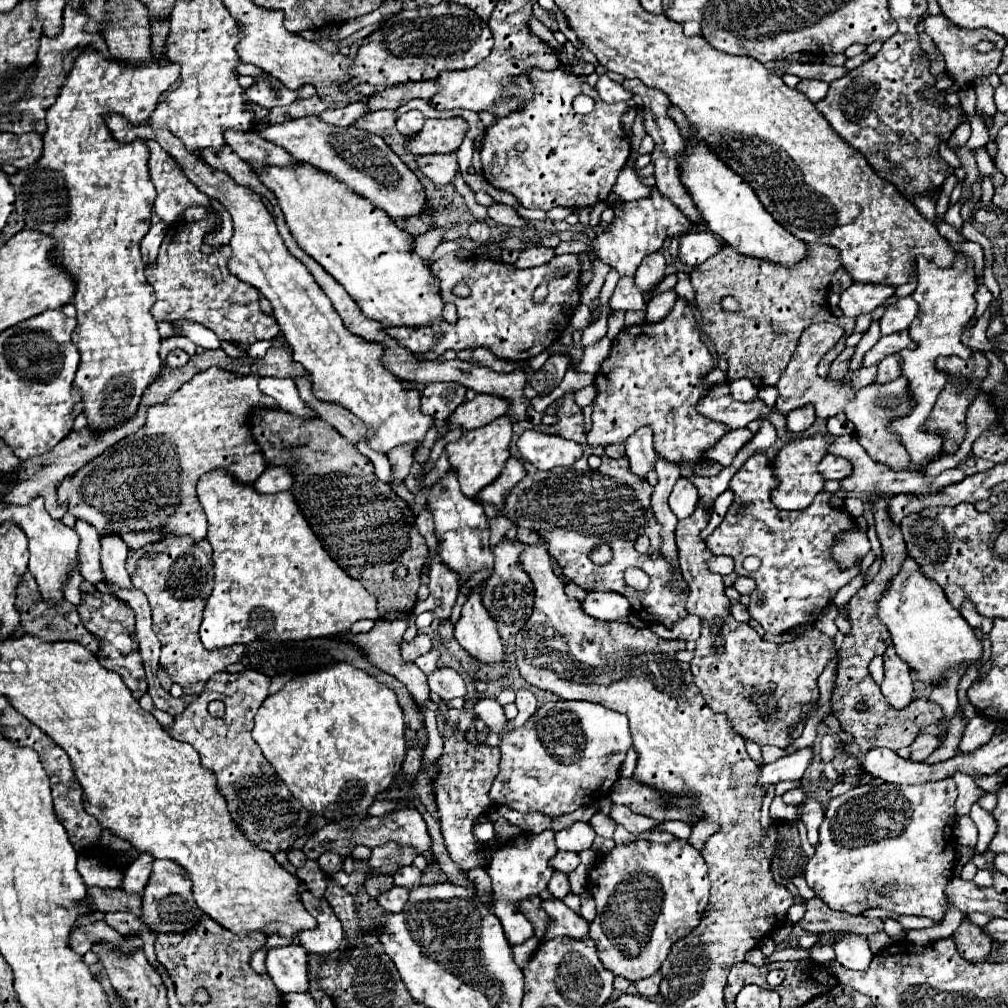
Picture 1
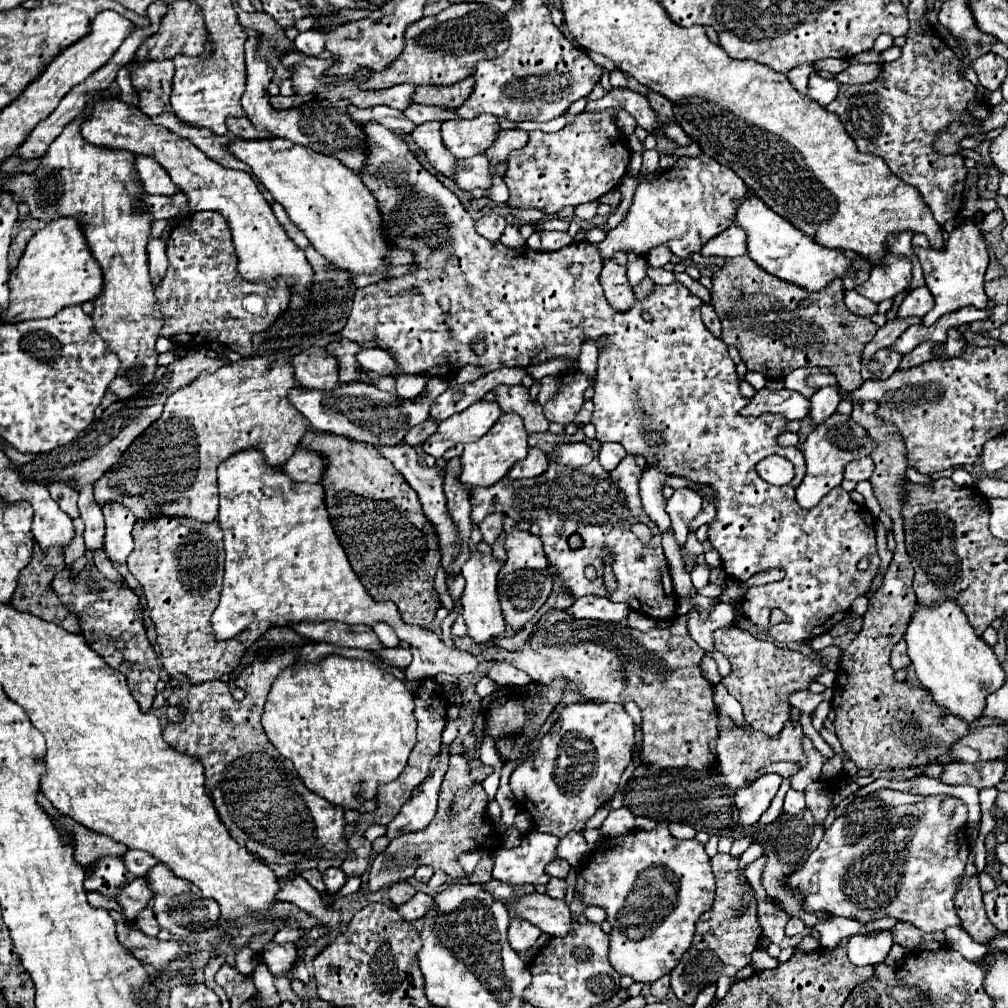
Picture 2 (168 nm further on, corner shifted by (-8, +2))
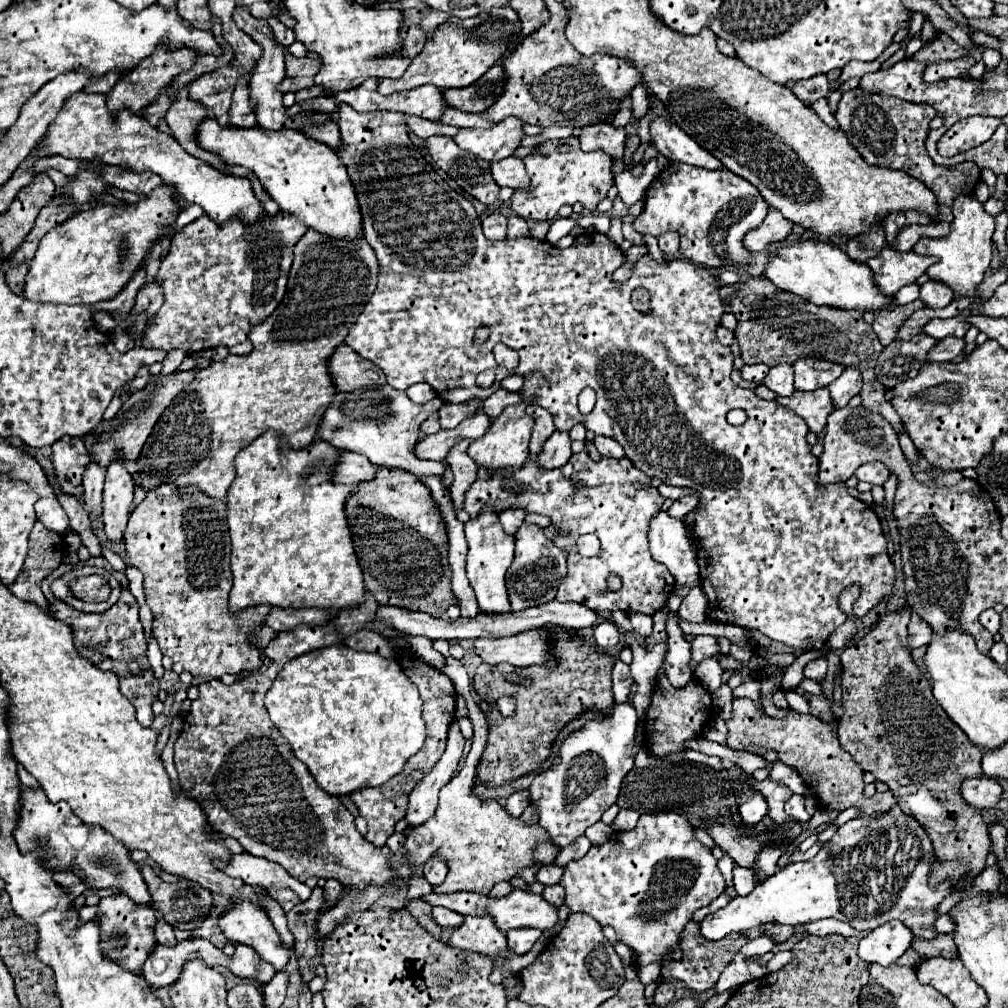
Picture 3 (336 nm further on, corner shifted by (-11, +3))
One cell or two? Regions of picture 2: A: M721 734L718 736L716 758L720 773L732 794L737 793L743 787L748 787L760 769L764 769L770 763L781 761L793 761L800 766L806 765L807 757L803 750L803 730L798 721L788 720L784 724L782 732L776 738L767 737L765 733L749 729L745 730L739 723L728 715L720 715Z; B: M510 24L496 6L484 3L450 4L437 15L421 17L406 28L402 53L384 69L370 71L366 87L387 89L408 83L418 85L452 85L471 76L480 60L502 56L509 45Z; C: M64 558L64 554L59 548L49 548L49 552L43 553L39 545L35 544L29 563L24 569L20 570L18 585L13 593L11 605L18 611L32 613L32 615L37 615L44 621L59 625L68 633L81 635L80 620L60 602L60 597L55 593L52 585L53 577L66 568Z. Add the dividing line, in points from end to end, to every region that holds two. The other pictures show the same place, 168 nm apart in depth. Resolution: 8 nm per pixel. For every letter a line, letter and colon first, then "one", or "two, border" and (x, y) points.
A: one
B: one
C: one

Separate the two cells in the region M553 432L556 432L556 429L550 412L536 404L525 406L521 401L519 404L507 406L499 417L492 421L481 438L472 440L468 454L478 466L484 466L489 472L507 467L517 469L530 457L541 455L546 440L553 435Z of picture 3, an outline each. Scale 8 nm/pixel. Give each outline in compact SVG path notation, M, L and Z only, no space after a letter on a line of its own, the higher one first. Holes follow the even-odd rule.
M523 401L519 404L507 406L499 417L495 418L489 425L487 432L472 440L468 448L468 454L478 466L484 466L489 472L498 471L507 467L520 468L530 458L530 438L533 431L535 419L526 412L527 406Z
M529 404L526 408L529 416L535 419L533 431L530 438L530 457L541 455L546 440L556 432L554 420L550 416L550 412L545 411L541 406Z

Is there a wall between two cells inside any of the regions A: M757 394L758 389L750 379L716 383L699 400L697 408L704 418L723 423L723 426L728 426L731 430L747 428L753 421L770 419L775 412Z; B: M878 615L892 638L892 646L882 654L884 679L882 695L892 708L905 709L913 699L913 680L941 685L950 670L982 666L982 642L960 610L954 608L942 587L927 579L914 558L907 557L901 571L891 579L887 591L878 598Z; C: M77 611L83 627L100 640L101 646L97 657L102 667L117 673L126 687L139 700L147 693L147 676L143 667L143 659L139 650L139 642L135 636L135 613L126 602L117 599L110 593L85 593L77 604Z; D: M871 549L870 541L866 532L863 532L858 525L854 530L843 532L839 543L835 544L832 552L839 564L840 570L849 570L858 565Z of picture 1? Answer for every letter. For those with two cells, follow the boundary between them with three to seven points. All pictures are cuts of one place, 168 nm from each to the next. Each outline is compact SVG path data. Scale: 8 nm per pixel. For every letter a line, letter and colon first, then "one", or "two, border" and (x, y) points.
A: two, border (729, 383), (730, 393), (740, 401), (750, 400), (756, 395)
B: two, border (893, 645), (895, 653), (909, 668), (914, 678)
C: one
D: one

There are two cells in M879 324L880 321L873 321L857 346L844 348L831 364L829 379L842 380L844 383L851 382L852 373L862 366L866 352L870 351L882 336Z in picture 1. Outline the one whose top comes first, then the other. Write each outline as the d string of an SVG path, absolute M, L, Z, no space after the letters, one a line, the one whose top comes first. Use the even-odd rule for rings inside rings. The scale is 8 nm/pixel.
M873 321L868 328L868 332L863 335L862 339L859 341L856 347L856 351L854 351L854 355L852 355L852 359L848 365L848 373L846 373L846 377L842 379L844 383L851 382L852 373L858 369L858 367L862 366L863 358L867 351L870 351L872 347L879 341L882 336L882 331L880 329L880 321Z
M856 347L844 348L844 351L842 351L842 353L840 353L836 360L831 364L828 374L829 379L842 380L846 377L846 373L848 373L849 369L848 365L852 359L852 355L855 353L854 351L856 351Z

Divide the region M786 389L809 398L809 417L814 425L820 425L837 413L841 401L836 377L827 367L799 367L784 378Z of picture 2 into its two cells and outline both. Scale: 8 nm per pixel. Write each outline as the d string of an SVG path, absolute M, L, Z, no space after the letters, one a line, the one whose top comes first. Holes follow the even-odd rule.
M799 367L786 375L783 381L786 389L801 393L806 398L812 397L822 387L839 388L836 377L827 367Z
M822 387L812 397L809 397L809 417L814 425L820 425L837 413L841 401L840 390L837 387Z

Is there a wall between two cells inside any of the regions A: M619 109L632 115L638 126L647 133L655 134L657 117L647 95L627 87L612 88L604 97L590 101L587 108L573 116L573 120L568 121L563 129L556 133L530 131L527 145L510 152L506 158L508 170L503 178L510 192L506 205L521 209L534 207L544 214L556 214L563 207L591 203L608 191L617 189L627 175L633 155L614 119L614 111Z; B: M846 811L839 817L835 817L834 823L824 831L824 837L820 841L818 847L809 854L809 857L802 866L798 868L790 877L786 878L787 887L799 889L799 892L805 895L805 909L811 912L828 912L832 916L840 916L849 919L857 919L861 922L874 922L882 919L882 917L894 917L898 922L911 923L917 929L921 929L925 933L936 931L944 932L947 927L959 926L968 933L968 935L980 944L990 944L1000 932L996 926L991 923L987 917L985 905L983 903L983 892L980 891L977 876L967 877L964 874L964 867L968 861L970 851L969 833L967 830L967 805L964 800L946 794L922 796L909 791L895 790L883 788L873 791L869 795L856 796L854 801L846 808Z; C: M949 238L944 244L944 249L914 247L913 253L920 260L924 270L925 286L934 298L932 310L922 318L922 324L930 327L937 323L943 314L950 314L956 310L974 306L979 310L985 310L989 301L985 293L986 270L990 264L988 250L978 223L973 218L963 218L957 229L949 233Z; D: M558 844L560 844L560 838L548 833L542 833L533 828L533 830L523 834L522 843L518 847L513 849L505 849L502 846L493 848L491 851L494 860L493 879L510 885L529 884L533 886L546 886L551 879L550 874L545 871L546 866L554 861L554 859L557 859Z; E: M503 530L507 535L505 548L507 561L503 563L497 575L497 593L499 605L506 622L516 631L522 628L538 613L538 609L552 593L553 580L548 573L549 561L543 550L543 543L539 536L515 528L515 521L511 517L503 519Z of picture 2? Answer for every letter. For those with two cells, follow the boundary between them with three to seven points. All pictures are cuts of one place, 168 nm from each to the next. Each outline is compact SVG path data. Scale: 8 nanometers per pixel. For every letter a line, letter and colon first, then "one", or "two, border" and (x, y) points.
A: two, border (586, 109), (599, 110), (610, 108), (613, 111)
B: two, border (964, 875), (954, 896), (954, 906), (961, 924)
C: one
D: one
E: one

